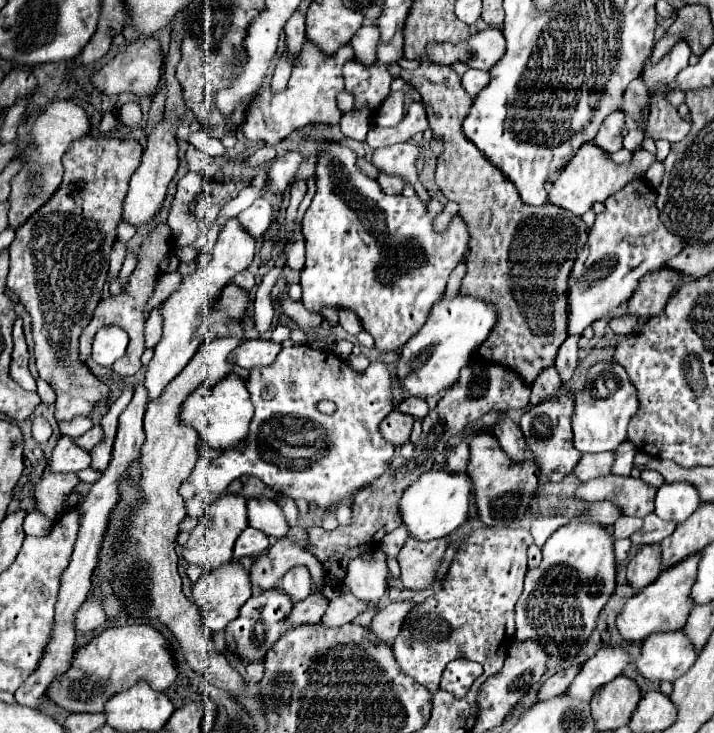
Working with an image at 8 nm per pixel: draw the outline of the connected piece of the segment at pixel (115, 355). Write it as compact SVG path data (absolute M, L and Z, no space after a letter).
M105 325L97 331L97 335L93 339L91 357L95 363L99 363L103 367L111 367L117 359L123 357L127 343L129 343L127 333L121 327Z

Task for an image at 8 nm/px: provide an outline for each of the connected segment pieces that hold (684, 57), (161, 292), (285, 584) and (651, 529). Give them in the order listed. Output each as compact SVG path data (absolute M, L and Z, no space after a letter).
M681 39L657 65L645 65L643 79L647 83L647 89L651 91L651 85L655 85L655 81L671 83L677 77L677 73L687 67L689 55L691 55L691 47L687 39Z
M173 271L173 273L163 273L163 275L161 275L161 281L155 283L155 293L153 293L153 297L151 297L151 301L149 301L147 309L145 309L145 317L149 317L149 311L151 311L159 301L167 299L171 293L177 291L175 287L181 283L181 279L183 279L183 277L181 277L177 271Z
M297 565L293 569L289 569L281 581L279 581L279 589L283 589L283 593L287 593L291 597L291 601L303 601L303 597L307 597L311 593L311 575L309 569L303 565Z
M649 513L643 521L645 521L643 529L631 537L631 541L637 543L637 545L661 543L661 541L663 541L667 535L671 535L673 529L677 527L675 521L663 521L663 519L659 519L655 513Z

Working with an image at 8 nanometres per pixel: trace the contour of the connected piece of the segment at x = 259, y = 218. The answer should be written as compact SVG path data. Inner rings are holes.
M263 197L257 199L239 215L239 221L249 233L253 233L253 237L261 237L271 225L271 203Z

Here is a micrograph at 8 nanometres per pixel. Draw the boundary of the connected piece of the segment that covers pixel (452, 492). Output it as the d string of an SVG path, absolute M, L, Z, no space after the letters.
M433 467L431 471L423 473L409 489L405 489L399 503L403 523L407 525L409 535L421 541L451 535L457 527L461 527L467 521L471 497L473 497L473 483L467 473L451 473L443 467Z

